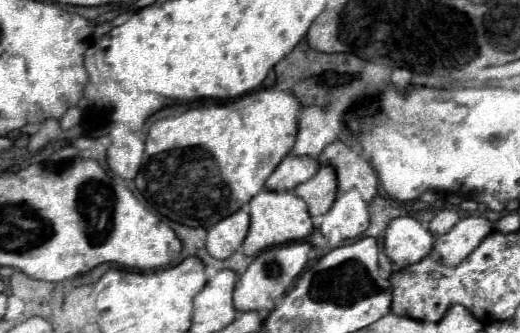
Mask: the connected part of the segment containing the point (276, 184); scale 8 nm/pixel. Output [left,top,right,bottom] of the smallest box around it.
[267,156,319,190]

